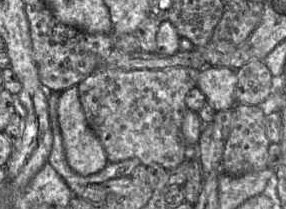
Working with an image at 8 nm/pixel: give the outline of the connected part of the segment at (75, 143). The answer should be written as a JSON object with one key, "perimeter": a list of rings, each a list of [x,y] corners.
{"perimeter":[[[77,85],[60,93],[57,110],[66,160],[70,168],[82,176],[104,169],[108,164],[107,156],[100,139],[86,120]]]}

